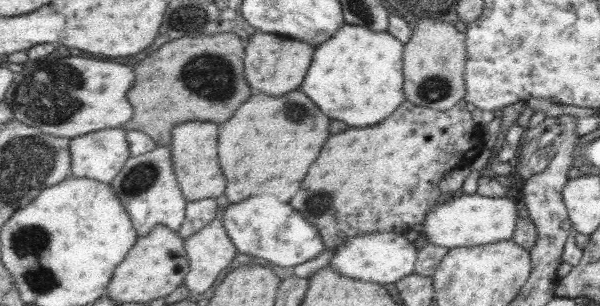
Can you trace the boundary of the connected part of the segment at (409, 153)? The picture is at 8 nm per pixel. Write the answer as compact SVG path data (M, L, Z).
M405 100L392 116L379 125L363 130L349 126L347 132L333 136L317 164L313 164L305 186L293 198L293 206L297 206L297 210L301 210L319 228L329 249L337 249L356 236L378 232L402 234L413 225L422 224L429 208L439 196L443 196L437 184L443 180L444 174L469 166L482 148L482 128L471 118L465 101L461 100L449 110L433 110Z

